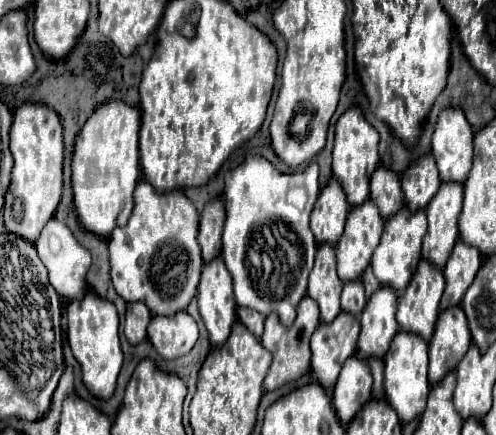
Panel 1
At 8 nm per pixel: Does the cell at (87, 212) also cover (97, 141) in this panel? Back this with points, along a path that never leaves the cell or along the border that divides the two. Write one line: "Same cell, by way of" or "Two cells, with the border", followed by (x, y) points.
Same cell, by way of (88, 211)

